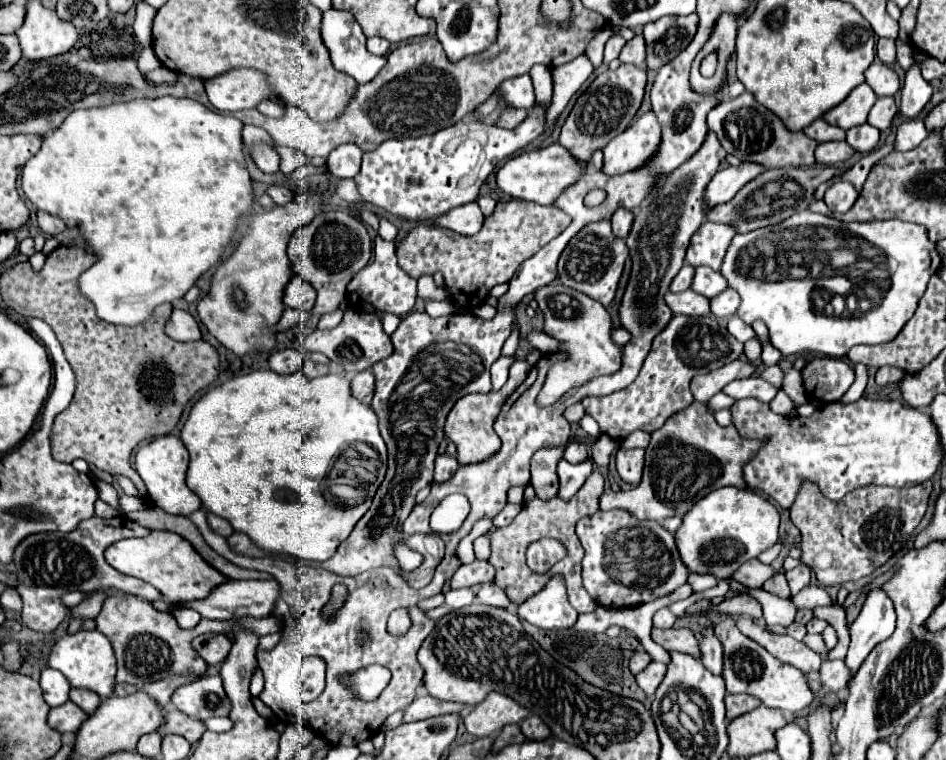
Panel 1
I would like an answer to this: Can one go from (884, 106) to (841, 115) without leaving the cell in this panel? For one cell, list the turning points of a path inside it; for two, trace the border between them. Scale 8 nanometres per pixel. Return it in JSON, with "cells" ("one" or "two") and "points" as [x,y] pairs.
{"cells":"two","points":[[867,123],[869,113],[871,112],[871,109],[873,108],[873,105],[875,104],[875,101],[877,101],[878,98]]}

